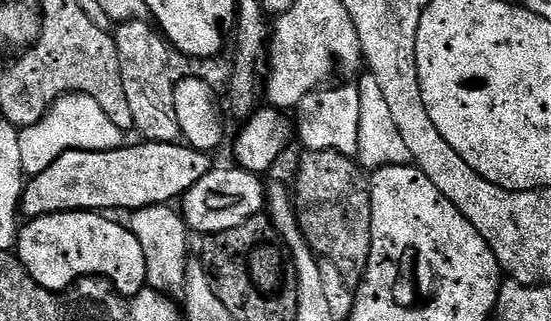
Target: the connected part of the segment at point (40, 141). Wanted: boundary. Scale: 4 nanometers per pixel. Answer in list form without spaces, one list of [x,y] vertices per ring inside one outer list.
[[[66,93],[45,112],[39,123],[20,130],[23,174],[32,175],[47,171],[47,167],[60,153],[72,149],[83,151],[107,151],[120,149],[126,144],[126,130],[115,127],[111,119],[103,112],[103,107],[95,103],[85,93]]]

